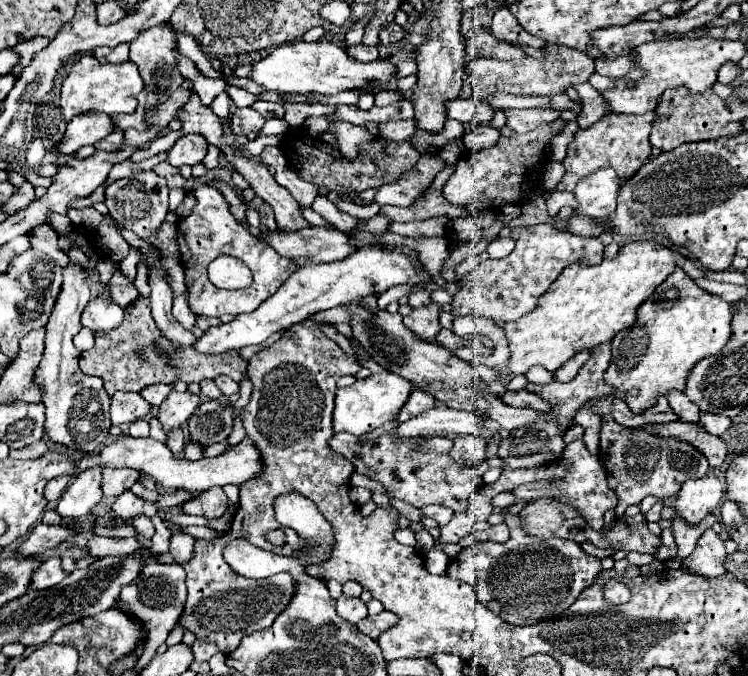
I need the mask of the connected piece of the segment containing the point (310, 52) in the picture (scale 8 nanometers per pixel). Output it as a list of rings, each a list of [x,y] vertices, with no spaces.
[[[296,40],[290,44],[284,44],[270,52],[266,58],[252,64],[250,78],[264,86],[266,90],[274,92],[320,92],[320,94],[336,94],[348,88],[360,88],[364,84],[382,86],[392,80],[392,64],[388,60],[374,60],[374,62],[358,62],[352,56],[348,56],[340,46],[318,40],[318,42],[304,42]]]

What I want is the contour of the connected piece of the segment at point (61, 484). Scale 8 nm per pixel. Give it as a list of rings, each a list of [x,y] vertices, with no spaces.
[[[60,476],[60,478],[50,480],[48,486],[46,486],[46,492],[44,492],[46,500],[50,500],[50,502],[52,502],[52,500],[58,500],[58,498],[62,496],[64,488],[68,486],[68,480],[70,480],[70,476]]]

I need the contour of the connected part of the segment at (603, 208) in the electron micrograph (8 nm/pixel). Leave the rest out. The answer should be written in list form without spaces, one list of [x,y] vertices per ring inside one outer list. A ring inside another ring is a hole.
[[[600,168],[592,174],[578,180],[574,188],[576,196],[576,214],[590,220],[602,222],[616,212],[616,198],[620,192],[622,180],[614,168]]]

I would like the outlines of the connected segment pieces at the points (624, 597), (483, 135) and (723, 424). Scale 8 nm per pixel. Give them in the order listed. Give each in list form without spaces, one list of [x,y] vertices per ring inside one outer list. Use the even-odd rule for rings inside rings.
[[[610,578],[610,580],[604,584],[602,590],[604,590],[604,598],[606,598],[610,604],[614,604],[614,606],[624,604],[624,602],[628,602],[628,600],[632,598],[630,588],[628,588],[624,582],[616,580],[616,578]]]
[[[478,126],[472,134],[466,136],[466,148],[468,150],[480,150],[484,146],[496,144],[498,138],[500,138],[500,130],[492,128],[492,126]]]
[[[702,414],[700,424],[702,424],[708,432],[712,432],[712,434],[716,434],[716,436],[722,436],[722,434],[732,426],[732,420],[730,420],[730,418],[724,418],[724,416]]]

